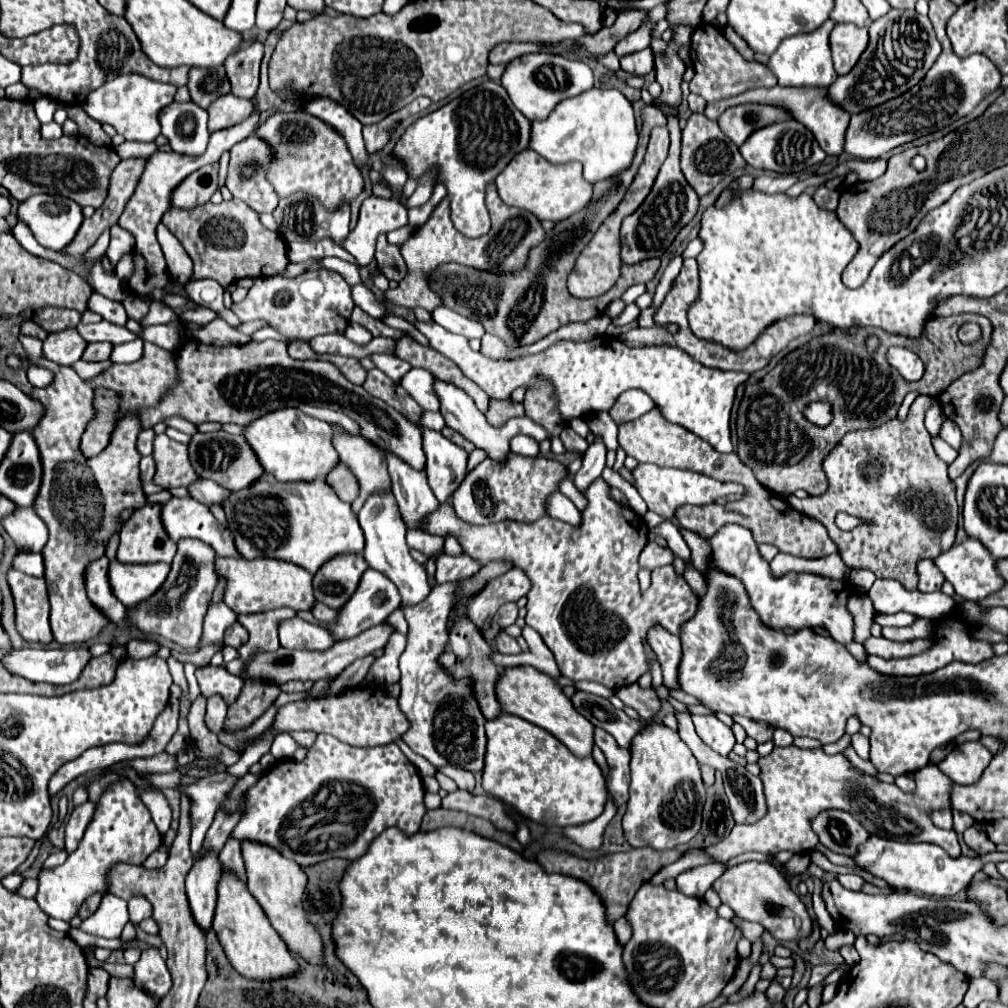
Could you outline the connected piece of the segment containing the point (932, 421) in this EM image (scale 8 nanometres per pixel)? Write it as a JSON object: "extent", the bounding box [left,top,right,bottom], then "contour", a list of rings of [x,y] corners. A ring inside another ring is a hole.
{"extent":[925,404,943,438],"contour":[[[939,404],[935,406],[935,408],[929,408],[927,410],[927,416],[925,416],[925,426],[927,426],[927,430],[929,430],[929,434],[933,436],[933,438],[937,438],[939,436],[939,426],[943,424],[943,412],[941,412],[941,408],[939,408]]]}

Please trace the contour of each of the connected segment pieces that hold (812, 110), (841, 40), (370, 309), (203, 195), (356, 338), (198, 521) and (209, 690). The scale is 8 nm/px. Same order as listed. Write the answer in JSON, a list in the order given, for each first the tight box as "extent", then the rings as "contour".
[{"extent":[705,86,849,156],"contour":[[[783,86],[755,88],[755,90],[749,90],[749,92],[743,92],[743,96],[735,96],[733,100],[723,100],[723,102],[715,102],[715,104],[707,104],[705,116],[710,120],[717,121],[718,117],[725,111],[725,108],[735,106],[735,104],[747,104],[747,102],[781,104],[781,106],[785,106],[791,112],[791,116],[795,116],[797,122],[805,124],[815,134],[819,146],[829,156],[841,156],[843,154],[843,140],[845,140],[845,134],[847,134],[849,116],[847,116],[847,112],[843,112],[841,108],[837,108],[835,104],[831,104],[831,100],[827,100],[827,90],[825,88],[783,88]]]},{"extent":[831,24,867,74],"contour":[[[837,24],[831,30],[831,52],[837,74],[847,74],[867,48],[867,28],[855,24]]]},{"extent":[351,284,387,318],"contour":[[[363,284],[353,286],[351,296],[353,296],[353,302],[355,302],[357,306],[361,306],[367,314],[371,314],[371,316],[375,316],[375,318],[381,318],[381,316],[387,312],[387,308],[383,306],[383,302],[379,302],[379,300],[373,296],[373,292],[367,290]]]},{"extent":[171,162,219,208],"contour":[[[219,162],[207,164],[193,172],[179,184],[171,196],[171,202],[177,208],[195,208],[205,204],[217,190],[219,190]]]},{"extent":[345,322,369,346],"contour":[[[351,322],[351,324],[347,326],[347,330],[345,330],[345,336],[347,336],[351,342],[359,344],[359,346],[363,346],[363,344],[369,344],[369,332],[367,332],[363,326],[355,324],[355,322]]]},{"extent":[161,496,241,558],"contour":[[[189,496],[171,498],[167,504],[163,504],[161,520],[169,538],[173,538],[175,542],[187,536],[199,538],[211,544],[217,556],[241,558],[239,552],[235,552],[235,542],[231,540],[231,532],[225,530],[221,524],[217,524],[215,516],[205,504],[199,504]]]},{"extent":[195,666,243,704],"contour":[[[203,666],[197,668],[195,672],[201,694],[203,696],[211,696],[211,694],[221,694],[229,704],[237,700],[241,688],[243,688],[243,680],[239,676],[229,674],[223,666]]]}]

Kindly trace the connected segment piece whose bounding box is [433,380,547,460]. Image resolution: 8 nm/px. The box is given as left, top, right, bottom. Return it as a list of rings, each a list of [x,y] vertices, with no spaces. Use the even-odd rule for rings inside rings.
[[[433,380],[433,390],[435,390],[435,394],[441,400],[441,414],[445,418],[445,424],[449,428],[457,430],[459,434],[463,434],[467,440],[471,440],[477,448],[487,450],[489,458],[493,458],[493,460],[505,460],[505,456],[509,454],[509,440],[513,436],[517,436],[517,434],[533,436],[539,442],[547,438],[547,432],[539,424],[535,424],[531,418],[527,418],[527,416],[523,416],[523,418],[511,418],[503,428],[493,428],[485,420],[485,414],[479,412],[479,408],[475,408],[475,402],[467,396],[467,392],[463,394],[461,388],[455,388],[453,384],[443,384],[443,380]]]

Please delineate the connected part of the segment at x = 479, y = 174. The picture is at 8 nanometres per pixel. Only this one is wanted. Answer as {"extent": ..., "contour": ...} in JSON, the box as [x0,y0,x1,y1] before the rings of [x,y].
{"extent":[393,80,531,238],"contour":[[[485,80],[477,88],[463,92],[443,108],[417,118],[401,136],[393,154],[409,166],[409,176],[419,178],[429,166],[439,164],[439,182],[447,184],[451,198],[451,220],[459,232],[477,238],[489,230],[489,212],[485,208],[485,186],[491,182],[513,158],[529,148],[531,122],[511,104],[507,90],[495,82]]]}

